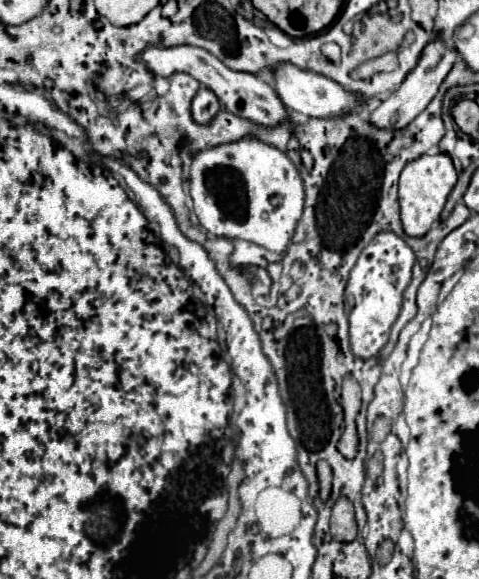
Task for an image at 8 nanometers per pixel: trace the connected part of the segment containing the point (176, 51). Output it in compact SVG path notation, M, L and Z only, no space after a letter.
M147 46L139 56L139 62L143 62L147 66L147 70L155 76L155 78L169 78L175 72L187 72L193 78L197 78L201 84L205 84L209 90L215 92L215 96L225 104L225 108L241 118L247 118L255 124L263 124L263 126L275 126L281 120L289 118L285 106L281 106L281 100L277 98L277 92L273 90L273 84L269 84L263 76L259 74L249 74L249 72L237 72L227 68L217 56L213 56L211 52L197 48L197 46L171 46L171 48L163 48L163 46Z

